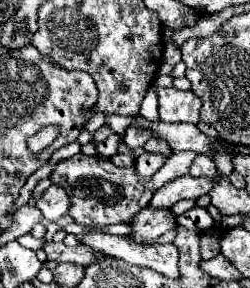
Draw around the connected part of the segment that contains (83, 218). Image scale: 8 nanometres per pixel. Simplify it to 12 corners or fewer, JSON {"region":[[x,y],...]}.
{"region":[[195,151],[153,177],[79,153],[49,179],[73,197],[81,225],[125,223],[187,175]]}

